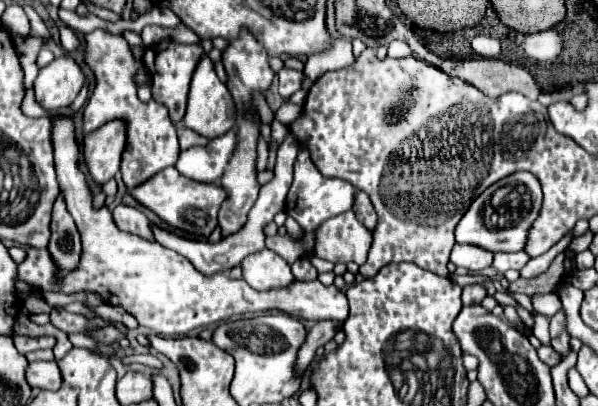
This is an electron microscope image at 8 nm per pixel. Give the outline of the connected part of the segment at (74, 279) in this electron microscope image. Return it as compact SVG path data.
M48 112L52 118L52 146L54 146L54 168L56 168L56 178L58 178L58 186L60 192L66 198L68 210L76 220L78 232L82 234L82 256L80 256L80 264L76 270L72 270L70 274L58 278L58 268L54 264L54 260L50 258L48 250L34 250L28 248L26 250L26 260L18 264L16 270L16 282L26 282L28 286L32 286L30 292L18 292L20 300L30 298L32 294L36 298L44 298L44 292L96 292L102 296L102 302L112 304L112 306L120 306L124 308L128 314L132 314L140 326L152 330L154 334L164 334L164 336L184 336L186 332L194 330L194 328L202 328L202 326L210 326L216 324L220 320L226 320L230 316L236 314L256 314L256 312L266 312L266 310L280 310L286 312L290 316L296 318L306 318L306 320L340 320L344 322L348 318L348 300L346 294L340 292L336 286L324 286L318 280L312 282L300 282L294 280L290 286L284 288L272 288L272 290L254 290L252 286L246 284L246 280L232 280L228 278L224 272L220 274L212 274L212 276L204 276L202 272L198 272L186 258L182 258L180 254L176 254L174 250L168 250L164 246L160 246L158 242L140 238L136 234L130 232L122 232L118 230L118 226L114 224L112 212L102 206L102 208L94 208L92 204L92 190L90 184L86 180L86 174L80 170L80 146L76 140L76 126L74 126L74 118L68 114L58 114L58 112Z

